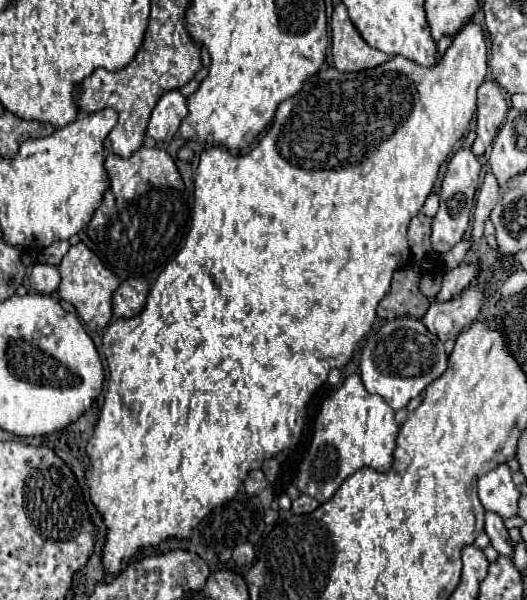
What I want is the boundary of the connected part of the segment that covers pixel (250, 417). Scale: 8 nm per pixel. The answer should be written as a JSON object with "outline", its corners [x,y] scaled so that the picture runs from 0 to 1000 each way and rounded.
{"outline":[[[888,35],[858,62],[858,75],[839,98],[820,112],[801,112],[759,92],[721,112],[683,122],[641,122],[634,112],[622,112],[603,118],[600,132],[592,128],[569,155],[528,178],[512,218],[471,258],[444,262],[421,245],[398,245],[380,258],[380,275],[368,288],[372,335],[353,408],[334,425],[334,435],[324,433],[292,468],[273,518],[250,532],[220,532],[194,562],[194,585],[205,602],[209,632],[190,695],[163,742],[171,762],[163,808],[171,835],[201,875],[194,915],[194,942],[201,955],[220,958],[235,932],[250,932],[277,912],[296,912],[319,898],[357,898],[372,875],[406,845],[436,835],[452,822],[467,792],[493,782],[501,765],[562,745],[573,723],[584,665],[622,632],[630,612],[653,612],[664,602],[679,572],[710,542],[713,512],[740,482],[740,465],[755,445],[759,425],[774,418],[774,372],[820,322],[835,275],[858,258],[861,242],[877,235],[903,188],[903,148],[918,138],[922,102],[926,82],[918,52],[907,38]]]}

